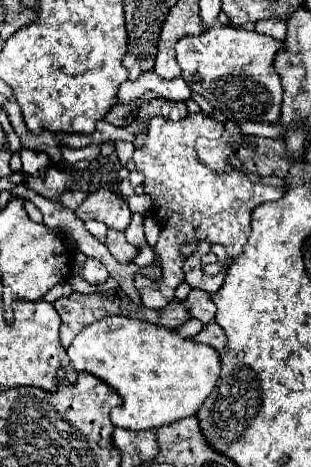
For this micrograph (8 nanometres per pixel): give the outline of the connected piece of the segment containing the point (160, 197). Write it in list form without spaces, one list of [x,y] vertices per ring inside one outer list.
[[[198,112],[198,114],[190,114],[178,122],[170,122],[166,118],[154,116],[150,120],[148,126],[148,138],[146,138],[146,146],[140,152],[134,152],[132,160],[136,164],[136,168],[140,172],[144,172],[146,176],[146,194],[152,198],[152,214],[160,226],[160,238],[154,246],[154,254],[160,260],[160,268],[162,268],[162,280],[150,280],[144,276],[136,276],[136,290],[140,292],[140,300],[144,306],[148,308],[164,308],[172,298],[174,298],[174,290],[180,282],[184,282],[184,254],[180,252],[180,248],[184,244],[190,242],[210,242],[210,244],[220,244],[226,248],[226,253],[230,258],[236,258],[238,254],[242,254],[242,248],[248,240],[250,234],[250,210],[254,206],[258,206],[260,202],[272,202],[280,199],[282,196],[282,188],[270,185],[254,184],[242,170],[238,168],[226,168],[226,172],[222,176],[218,176],[216,172],[212,172],[208,166],[202,166],[202,162],[198,162],[196,156],[195,141],[199,136],[206,136],[209,139],[218,139],[224,132],[224,125],[217,122],[214,118]]]

